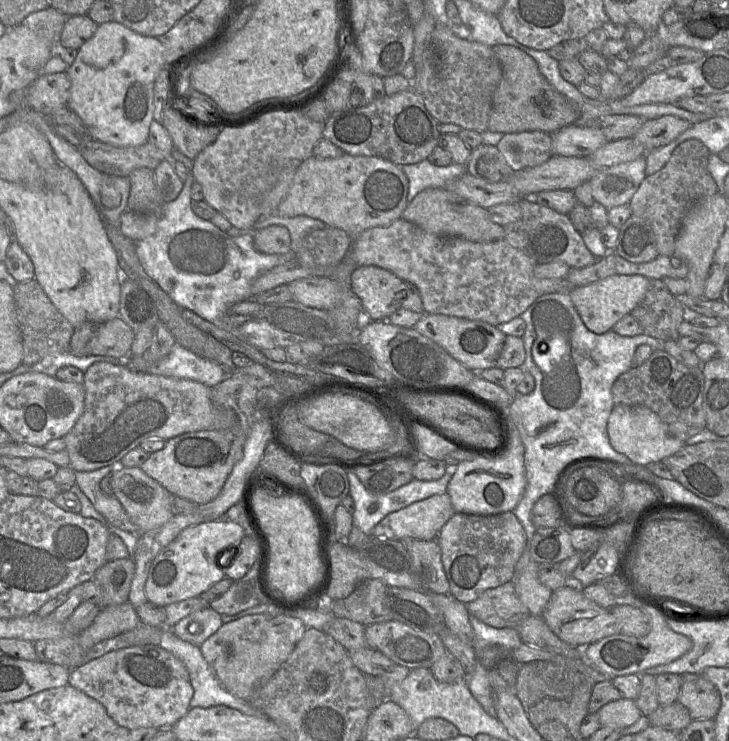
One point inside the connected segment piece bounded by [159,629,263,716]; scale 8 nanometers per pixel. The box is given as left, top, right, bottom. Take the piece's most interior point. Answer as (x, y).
(207, 691)

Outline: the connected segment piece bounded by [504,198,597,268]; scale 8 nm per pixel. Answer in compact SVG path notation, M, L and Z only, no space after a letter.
M521 198L518 204L521 217L504 226L504 239L511 246L524 252L535 264L563 262L570 268L582 268L597 260L586 247L582 235L574 228L568 215L542 206L532 198Z

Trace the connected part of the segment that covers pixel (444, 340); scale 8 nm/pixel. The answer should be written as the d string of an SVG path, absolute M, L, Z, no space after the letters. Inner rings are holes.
M425 312L413 328L433 340L454 359L474 372L495 367L506 337L497 327L484 321Z

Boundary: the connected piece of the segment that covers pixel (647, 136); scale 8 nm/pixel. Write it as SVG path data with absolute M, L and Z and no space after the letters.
M665 115L656 119L646 120L633 138L646 149L653 150L669 144L691 125L685 119Z

